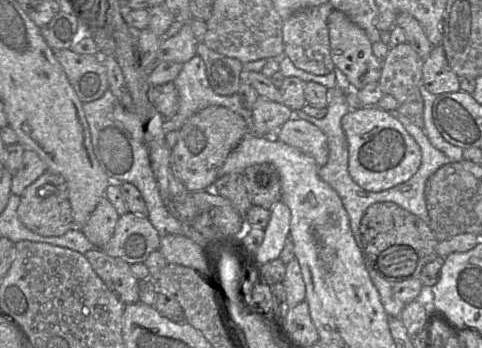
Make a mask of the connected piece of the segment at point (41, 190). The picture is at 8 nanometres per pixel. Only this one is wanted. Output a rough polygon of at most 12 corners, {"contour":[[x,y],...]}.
{"contour":[[45,172],[20,196],[20,221],[58,237],[74,229],[68,185]]}

